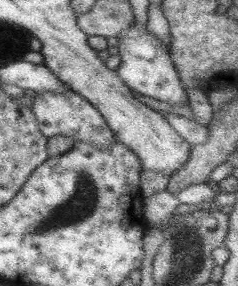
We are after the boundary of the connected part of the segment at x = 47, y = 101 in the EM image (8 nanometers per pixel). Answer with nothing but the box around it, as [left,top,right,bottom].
[30,90,115,149]

